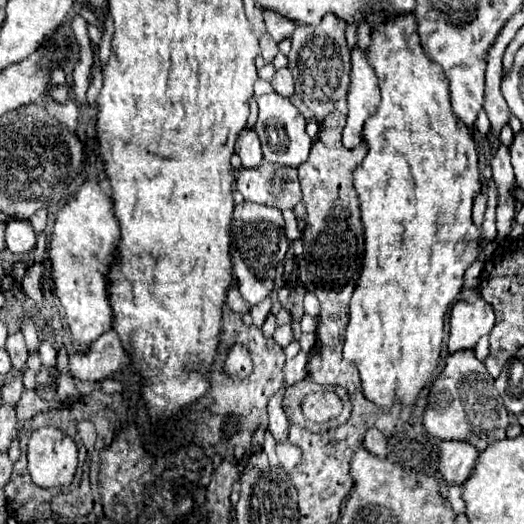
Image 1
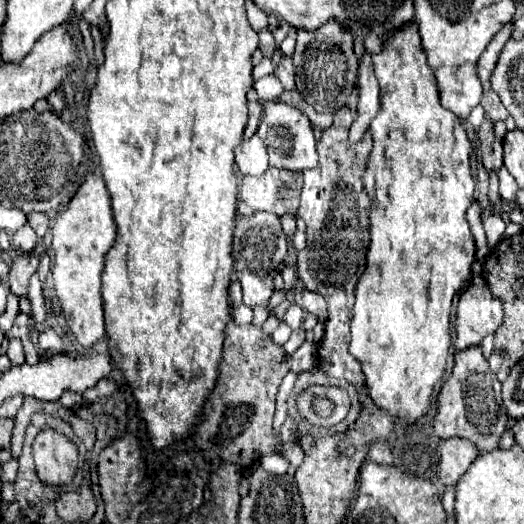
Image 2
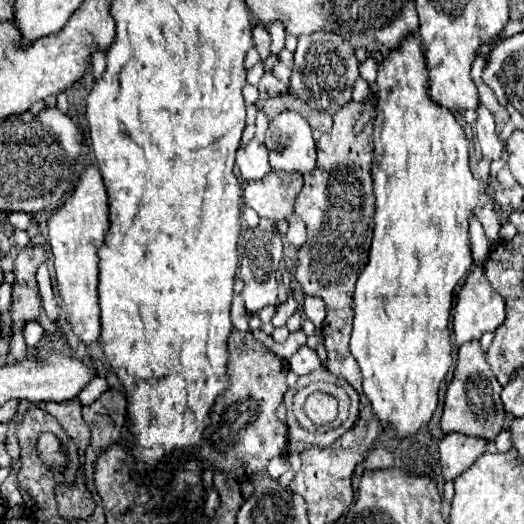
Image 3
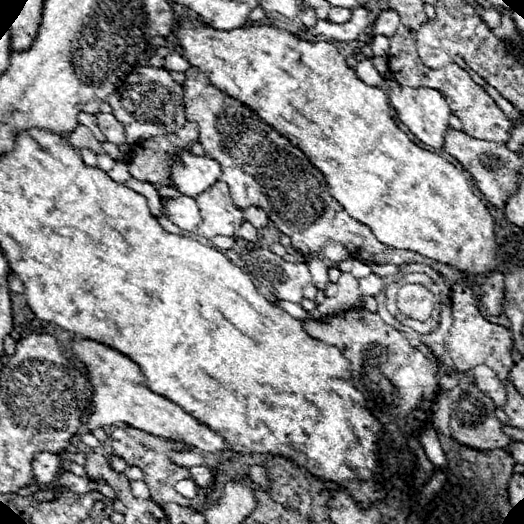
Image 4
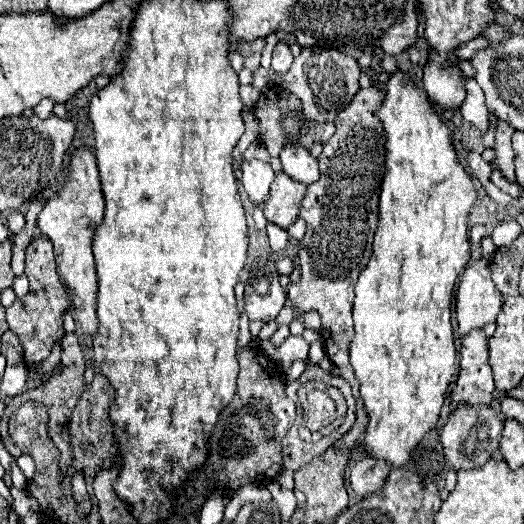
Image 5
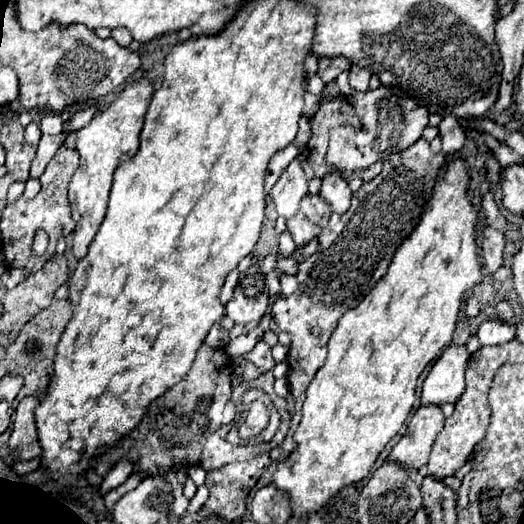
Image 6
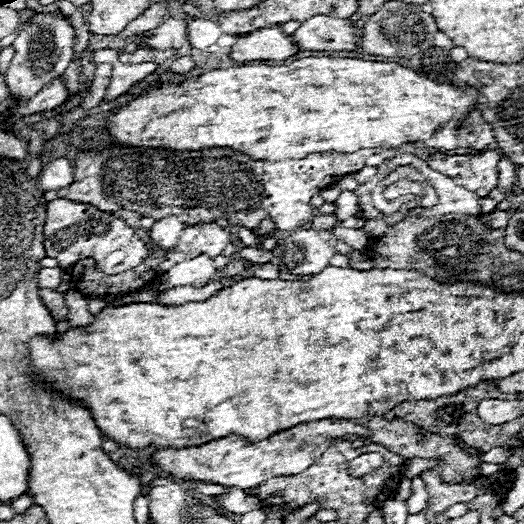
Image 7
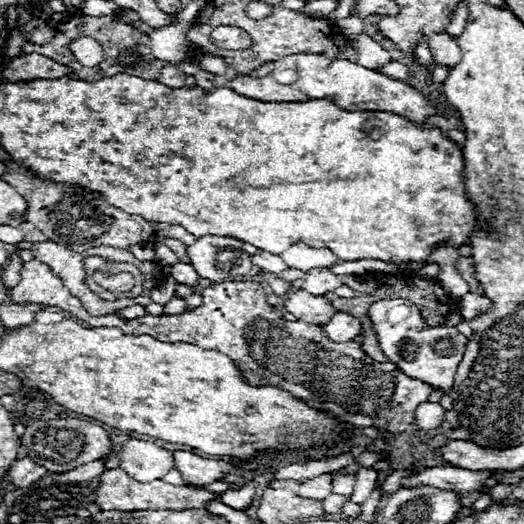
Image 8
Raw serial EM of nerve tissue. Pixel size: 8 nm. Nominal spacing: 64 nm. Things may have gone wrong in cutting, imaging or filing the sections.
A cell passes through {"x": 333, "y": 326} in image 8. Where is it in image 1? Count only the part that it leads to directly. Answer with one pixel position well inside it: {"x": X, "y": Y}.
{"x": 281, "y": 129}

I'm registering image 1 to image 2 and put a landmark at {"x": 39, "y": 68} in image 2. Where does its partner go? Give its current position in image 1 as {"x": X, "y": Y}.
{"x": 44, "y": 63}

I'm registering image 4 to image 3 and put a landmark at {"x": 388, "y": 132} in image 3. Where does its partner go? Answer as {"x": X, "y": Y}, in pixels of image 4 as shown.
{"x": 231, "y": 84}

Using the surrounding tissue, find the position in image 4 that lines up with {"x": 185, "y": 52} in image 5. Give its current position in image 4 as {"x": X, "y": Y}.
{"x": 47, "y": 201}

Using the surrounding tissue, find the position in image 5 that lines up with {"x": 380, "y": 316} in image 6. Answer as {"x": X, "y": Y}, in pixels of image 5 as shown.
{"x": 392, "y": 265}

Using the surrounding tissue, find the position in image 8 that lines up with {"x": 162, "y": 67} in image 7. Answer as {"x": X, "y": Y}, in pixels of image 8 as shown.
{"x": 292, "y": 478}

